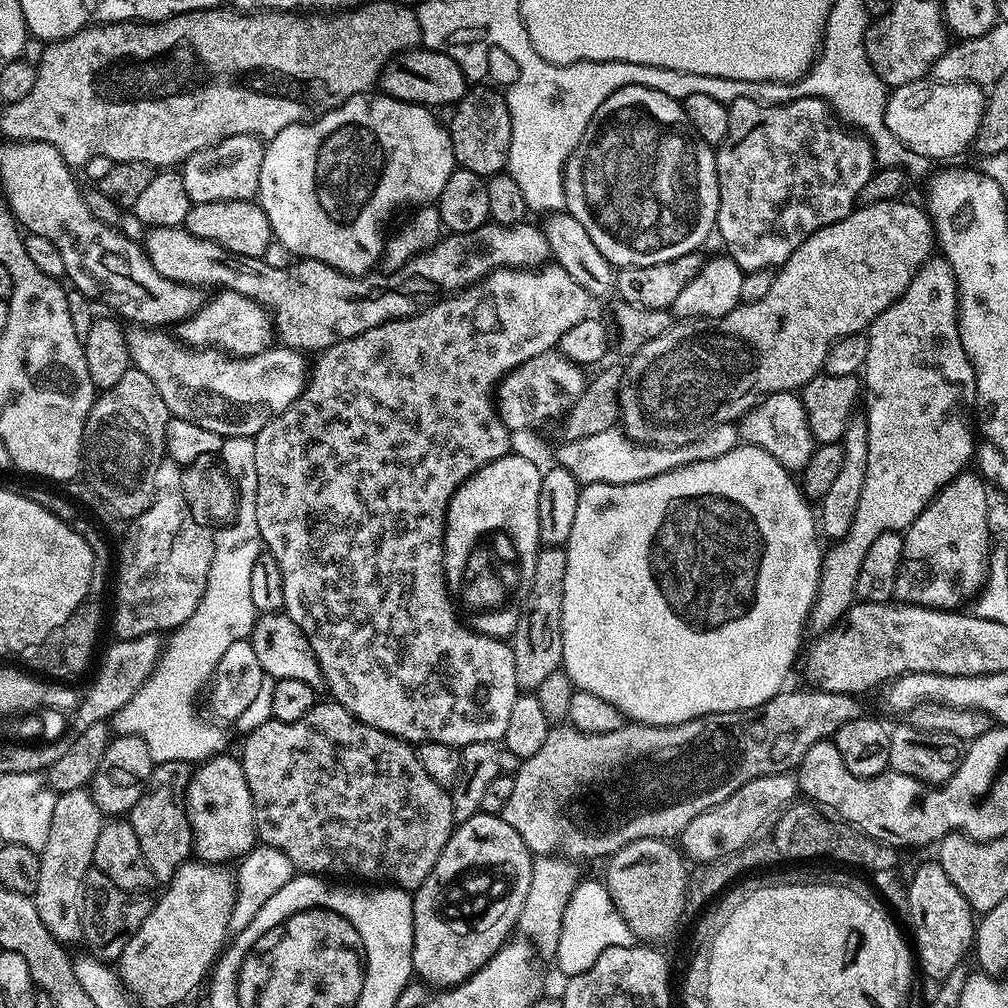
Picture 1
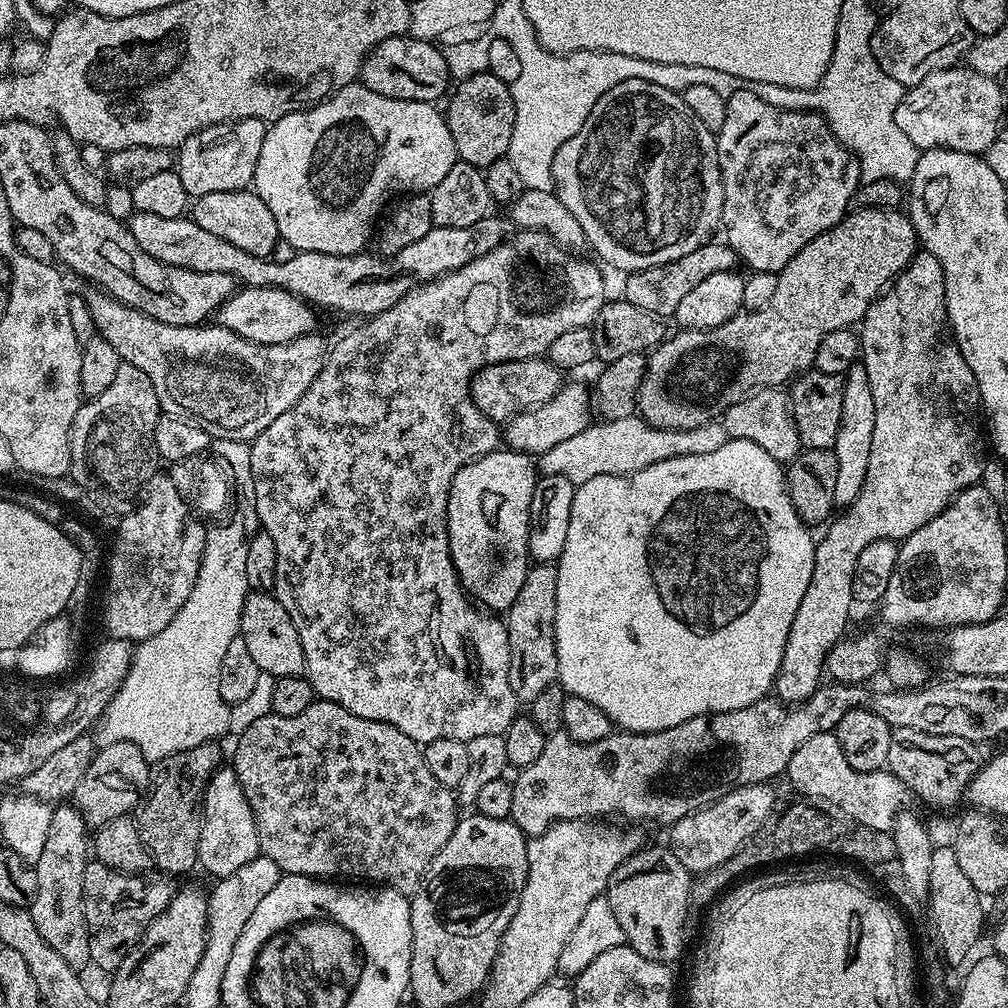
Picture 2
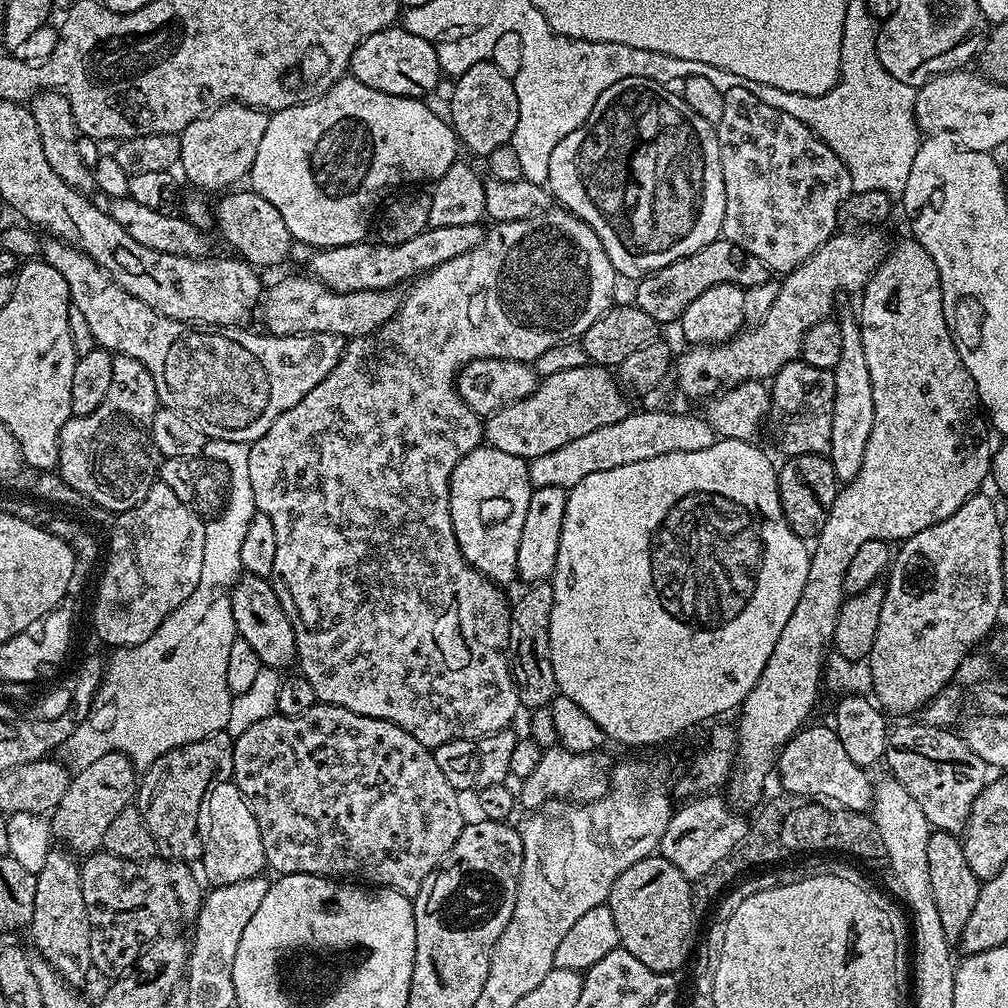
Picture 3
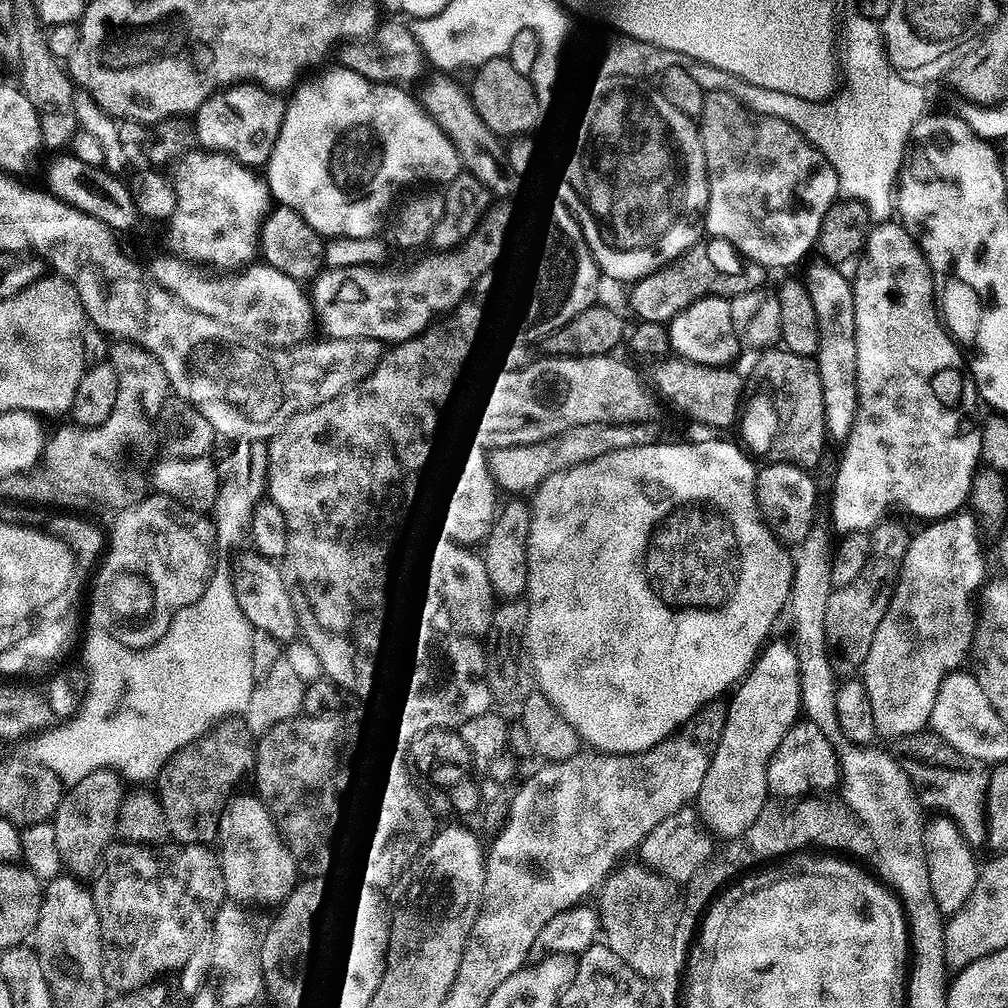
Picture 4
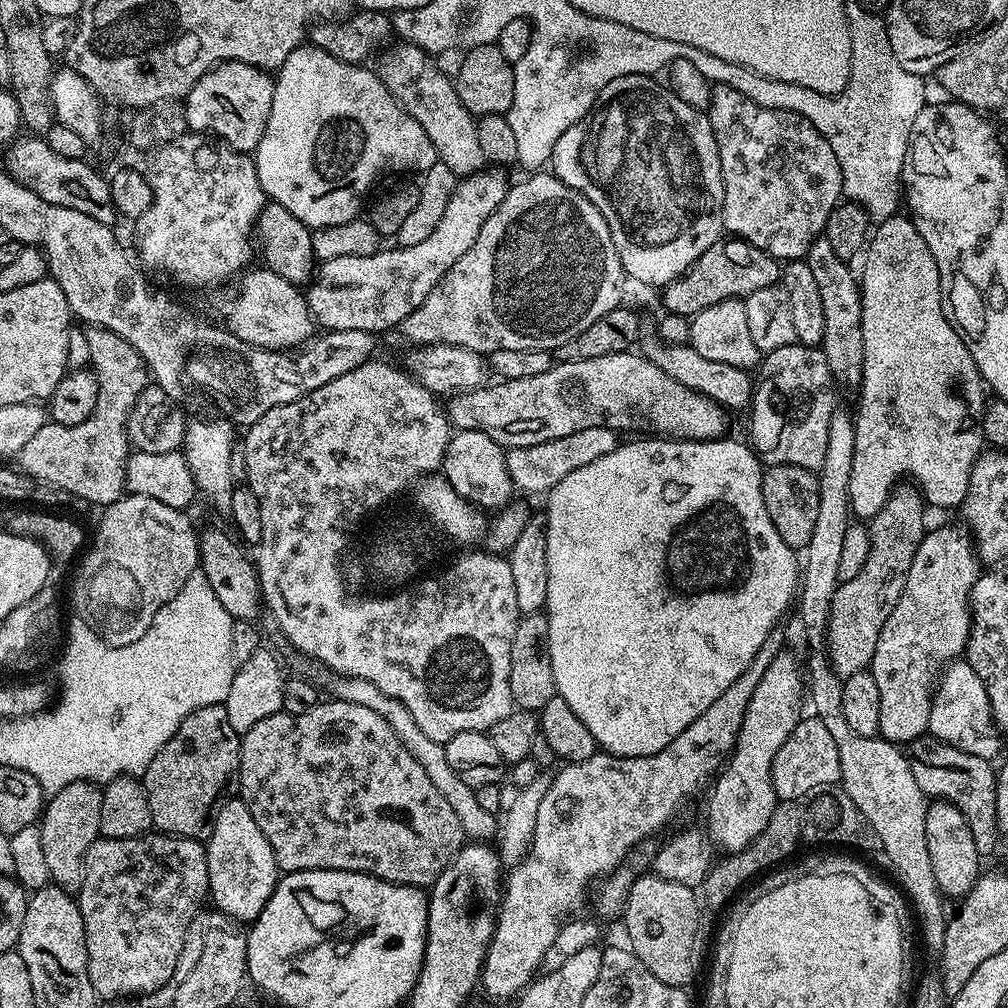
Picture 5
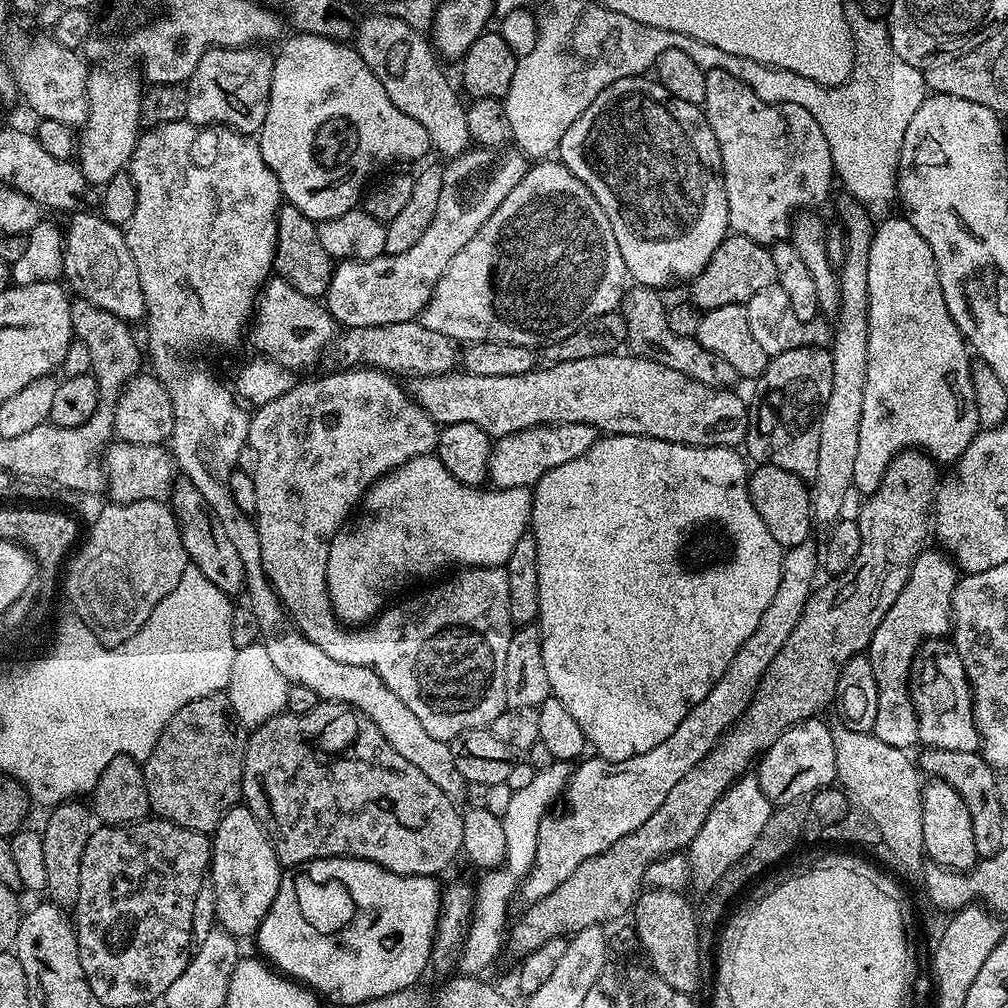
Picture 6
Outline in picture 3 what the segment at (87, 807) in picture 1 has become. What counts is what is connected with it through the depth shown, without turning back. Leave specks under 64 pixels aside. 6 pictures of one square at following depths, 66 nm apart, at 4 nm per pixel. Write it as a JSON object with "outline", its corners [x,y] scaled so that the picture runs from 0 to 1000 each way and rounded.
{"outline":[[[53,843],[46,847],[46,859],[36,866],[34,907],[30,918],[35,943],[44,949],[66,976],[79,978],[92,963],[91,927],[92,920],[81,891],[79,874],[80,858],[76,850],[63,843]]]}

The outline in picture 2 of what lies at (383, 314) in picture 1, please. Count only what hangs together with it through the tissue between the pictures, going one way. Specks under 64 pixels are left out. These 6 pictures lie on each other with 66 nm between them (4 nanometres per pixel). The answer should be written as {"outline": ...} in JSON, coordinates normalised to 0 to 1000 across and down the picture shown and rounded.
{"outline":[[[133,209],[126,223],[137,244],[141,244],[141,248],[145,248],[149,256],[167,264],[188,266],[193,270],[228,272],[233,274],[239,283],[248,286],[279,286],[282,290],[297,294],[314,307],[326,306],[329,310],[342,310],[345,313],[364,315],[379,312],[379,308],[391,304],[413,283],[433,278],[444,270],[452,270],[463,261],[490,249],[506,234],[505,219],[492,213],[486,212],[478,216],[478,220],[470,220],[470,224],[430,224],[427,232],[415,236],[415,240],[407,240],[403,248],[395,248],[395,252],[384,256],[376,252],[332,254],[314,250],[294,250],[279,262],[274,256],[266,257],[244,252],[244,248],[236,248],[236,244],[224,240],[224,236],[216,236],[216,232],[200,228],[200,224],[196,224],[196,220],[192,220],[186,213],[160,216],[157,212]]]}

